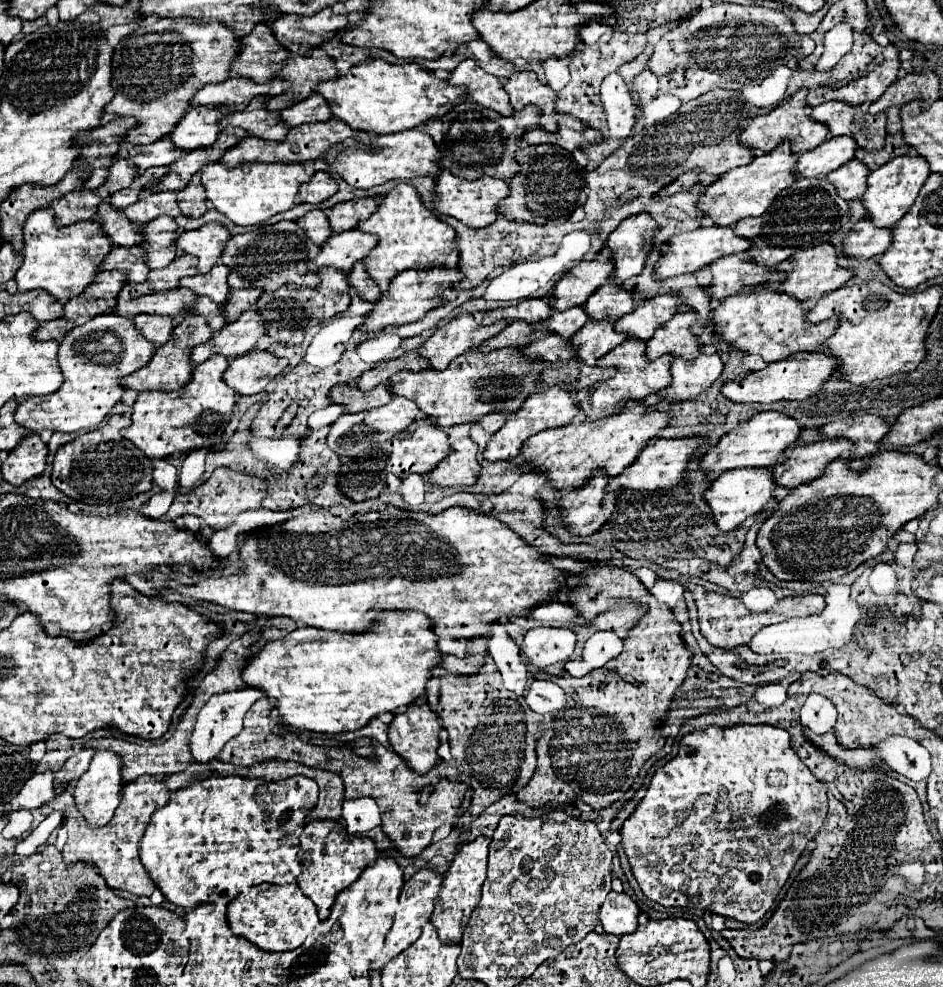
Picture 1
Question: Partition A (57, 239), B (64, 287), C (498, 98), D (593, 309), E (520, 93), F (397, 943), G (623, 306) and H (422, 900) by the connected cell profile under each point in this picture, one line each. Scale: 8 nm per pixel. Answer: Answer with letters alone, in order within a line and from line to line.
A B
C
D G
E
F H

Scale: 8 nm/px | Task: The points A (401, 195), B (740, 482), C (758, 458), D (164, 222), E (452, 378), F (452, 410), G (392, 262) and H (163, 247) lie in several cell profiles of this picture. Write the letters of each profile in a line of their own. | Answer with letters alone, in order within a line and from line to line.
A G
B
C
D H
E F

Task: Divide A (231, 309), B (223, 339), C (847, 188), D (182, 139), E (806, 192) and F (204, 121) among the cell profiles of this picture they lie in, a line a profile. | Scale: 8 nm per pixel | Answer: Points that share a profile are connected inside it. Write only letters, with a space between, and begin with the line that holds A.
A
B
C
D F
E

